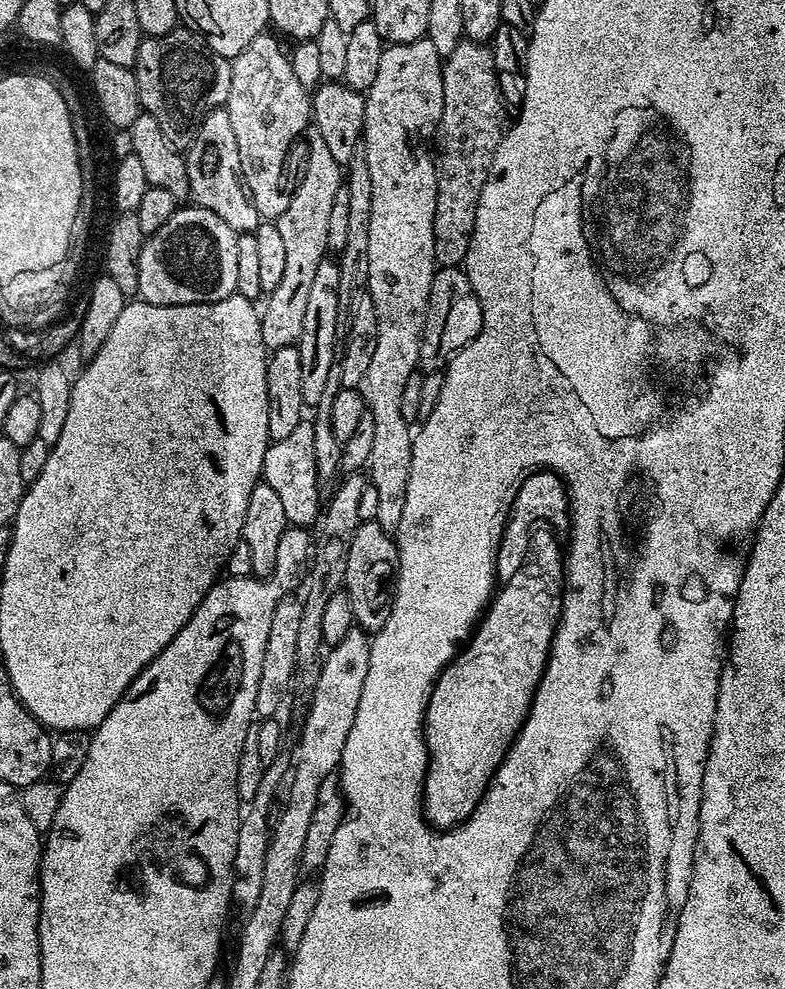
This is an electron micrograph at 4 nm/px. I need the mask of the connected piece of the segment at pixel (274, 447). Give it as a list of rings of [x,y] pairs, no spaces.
[[[303,422],[282,441],[271,441],[266,450],[263,483],[279,495],[283,505],[283,513],[289,525],[297,528],[308,528],[315,525],[322,515],[322,481],[316,465],[314,452],[314,426],[311,422]]]

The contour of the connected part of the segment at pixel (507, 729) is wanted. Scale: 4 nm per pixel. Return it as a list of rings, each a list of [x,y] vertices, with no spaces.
[[[536,532],[536,540],[532,540],[532,560],[528,560],[528,568],[503,581],[504,589],[501,592],[499,589],[491,597],[466,647],[457,651],[436,677],[432,693],[428,696],[428,709],[424,711],[426,767],[422,772],[424,814],[433,828],[454,828],[472,815],[472,811],[479,806],[484,791],[492,783],[492,777],[500,769],[500,763],[504,761],[520,727],[524,725],[544,668],[548,665],[552,635],[556,632],[560,619],[563,583],[560,558],[556,557],[556,544],[552,544],[552,536],[548,536],[548,532]]]

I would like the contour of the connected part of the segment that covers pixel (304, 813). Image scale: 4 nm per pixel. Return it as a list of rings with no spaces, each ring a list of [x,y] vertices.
[[[353,626],[350,634],[342,638],[342,642],[331,645],[327,649],[328,657],[316,676],[316,685],[312,688],[312,701],[308,704],[308,713],[304,716],[304,725],[300,728],[300,737],[296,740],[296,749],[290,752],[290,779],[288,797],[282,801],[280,816],[271,825],[270,836],[276,840],[296,840],[303,842],[310,831],[310,817],[314,815],[314,802],[318,802],[318,789],[326,774],[336,772],[340,767],[340,759],[346,750],[346,738],[350,738],[350,730],[354,726],[354,714],[358,714],[358,702],[362,702],[362,686],[366,686],[366,670],[370,670],[370,650],[372,642],[369,633],[359,626]]]

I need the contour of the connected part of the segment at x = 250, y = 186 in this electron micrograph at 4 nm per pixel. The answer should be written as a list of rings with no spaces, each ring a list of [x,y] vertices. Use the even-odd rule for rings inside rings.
[[[261,34],[258,38],[254,38],[254,42],[250,42],[250,46],[246,46],[246,50],[242,50],[242,54],[231,57],[232,73],[230,74],[230,94],[228,95],[228,103],[226,105],[230,114],[230,122],[234,125],[234,138],[238,142],[238,158],[240,159],[240,175],[244,177],[244,186],[248,189],[248,195],[251,196],[254,206],[258,210],[258,214],[265,221],[275,221],[277,216],[286,214],[286,206],[290,206],[290,198],[292,192],[284,189],[284,167],[288,164],[288,151],[292,148],[292,143],[296,139],[305,135],[306,129],[312,120],[312,101],[310,99],[309,89],[302,86],[302,82],[298,82],[298,77],[294,74],[294,66],[290,59],[289,53],[284,52],[284,48],[275,40],[275,35]]]

